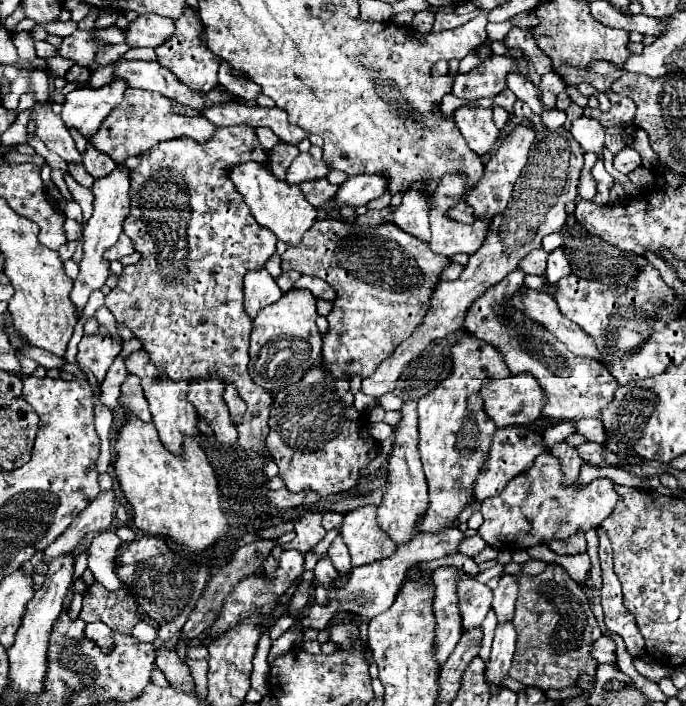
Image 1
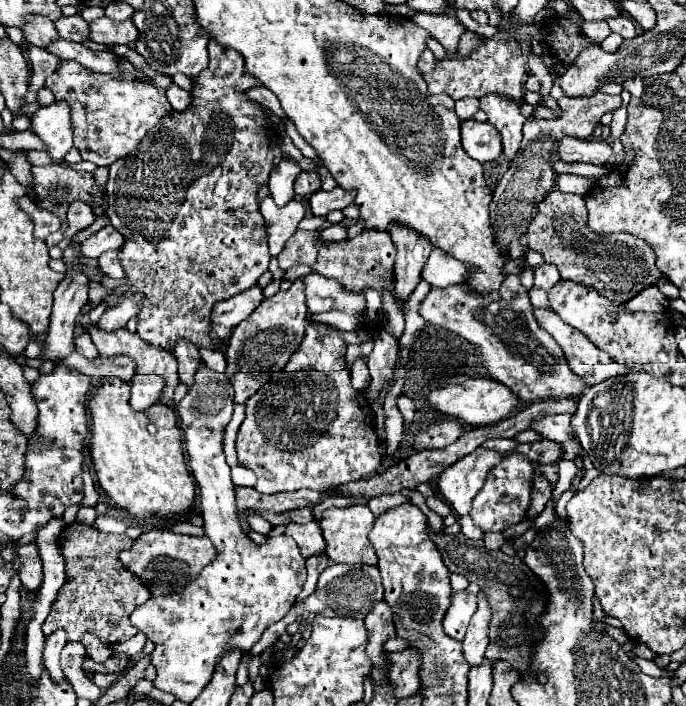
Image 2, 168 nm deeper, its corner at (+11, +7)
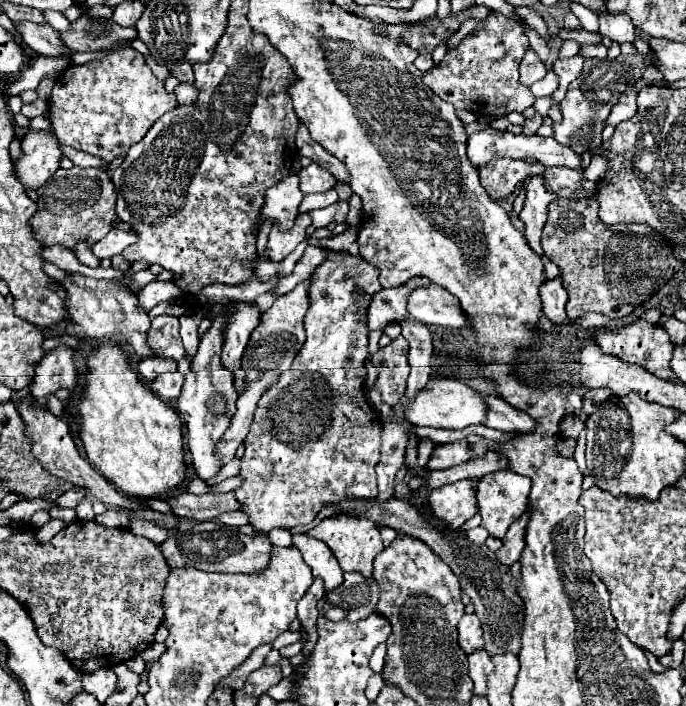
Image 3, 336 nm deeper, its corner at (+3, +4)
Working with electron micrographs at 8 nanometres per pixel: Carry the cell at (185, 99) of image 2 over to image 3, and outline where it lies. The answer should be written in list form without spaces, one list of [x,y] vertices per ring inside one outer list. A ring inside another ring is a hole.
[[[178,84],[174,94],[178,98],[178,104],[192,104],[192,102],[196,102],[196,86],[194,84]]]

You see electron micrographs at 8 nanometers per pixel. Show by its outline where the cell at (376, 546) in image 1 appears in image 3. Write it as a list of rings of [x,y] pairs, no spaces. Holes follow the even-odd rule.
[[[346,514],[332,516],[332,518],[322,520],[318,526],[310,528],[306,534],[316,540],[322,540],[332,550],[332,554],[336,556],[336,560],[344,572],[360,572],[366,576],[372,576],[372,562],[374,562],[376,554],[384,548],[374,520],[362,518],[362,516],[346,516]]]

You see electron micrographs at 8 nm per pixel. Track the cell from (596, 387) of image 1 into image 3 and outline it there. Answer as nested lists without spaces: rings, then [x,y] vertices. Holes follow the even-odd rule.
[[[436,284],[420,286],[408,296],[408,312],[422,324],[468,328],[468,318],[462,314],[458,300]]]

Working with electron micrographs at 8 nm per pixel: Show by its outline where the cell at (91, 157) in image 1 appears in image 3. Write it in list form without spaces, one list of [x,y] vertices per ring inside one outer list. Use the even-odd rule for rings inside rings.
[[[80,242],[78,246],[76,246],[76,258],[82,262],[82,264],[86,264],[86,266],[90,266],[90,268],[98,268],[100,266],[100,260],[92,254],[92,250],[86,246],[86,242]]]

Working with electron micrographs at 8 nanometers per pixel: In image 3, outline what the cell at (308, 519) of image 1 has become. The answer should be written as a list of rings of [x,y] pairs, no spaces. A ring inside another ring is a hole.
[[[294,534],[294,546],[302,552],[304,562],[312,568],[316,578],[324,580],[324,592],[332,592],[336,590],[344,578],[342,578],[342,570],[334,558],[334,554],[328,550],[328,546],[320,540],[314,540],[306,534]]]

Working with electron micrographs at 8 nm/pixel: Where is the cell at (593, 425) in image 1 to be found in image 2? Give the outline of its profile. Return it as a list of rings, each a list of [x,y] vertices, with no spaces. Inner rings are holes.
[[[562,413],[562,415],[554,415],[554,417],[544,417],[532,423],[532,429],[538,431],[544,439],[552,439],[552,441],[570,441],[576,437],[576,431],[572,431],[572,415]]]

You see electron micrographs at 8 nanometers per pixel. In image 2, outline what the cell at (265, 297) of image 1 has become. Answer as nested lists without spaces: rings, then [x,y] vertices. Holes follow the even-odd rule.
[[[252,285],[246,291],[234,295],[232,299],[216,303],[214,309],[212,309],[212,323],[214,323],[212,339],[216,339],[216,341],[218,339],[228,339],[232,329],[240,321],[244,321],[260,305],[262,299],[264,299],[262,287]]]

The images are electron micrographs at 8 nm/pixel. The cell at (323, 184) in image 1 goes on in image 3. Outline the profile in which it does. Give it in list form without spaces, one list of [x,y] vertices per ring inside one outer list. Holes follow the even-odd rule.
[[[316,162],[302,168],[298,178],[300,178],[300,190],[304,194],[326,192],[326,190],[332,190],[334,184],[336,184],[336,178],[328,170],[324,170],[322,166],[318,166]]]

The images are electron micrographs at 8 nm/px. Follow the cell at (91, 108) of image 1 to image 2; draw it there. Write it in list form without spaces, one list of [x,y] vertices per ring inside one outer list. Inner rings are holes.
[[[54,101],[52,105],[40,107],[30,121],[30,129],[48,145],[48,155],[56,161],[64,159],[72,149],[72,119],[68,103]]]

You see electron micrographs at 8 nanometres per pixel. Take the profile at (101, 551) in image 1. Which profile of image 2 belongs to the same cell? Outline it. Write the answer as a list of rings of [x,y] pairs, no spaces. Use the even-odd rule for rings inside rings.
[[[84,507],[84,509],[80,509],[80,511],[78,511],[76,521],[92,527],[92,525],[96,523],[96,509],[94,509],[94,507]]]

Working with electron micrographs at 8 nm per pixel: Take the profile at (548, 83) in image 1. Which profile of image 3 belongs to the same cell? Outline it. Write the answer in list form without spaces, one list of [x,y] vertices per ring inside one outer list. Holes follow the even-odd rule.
[[[548,70],[546,78],[542,78],[540,82],[534,82],[534,84],[530,86],[530,90],[532,90],[532,94],[534,94],[536,98],[550,96],[556,88],[558,88],[558,76],[556,76],[552,70]]]

